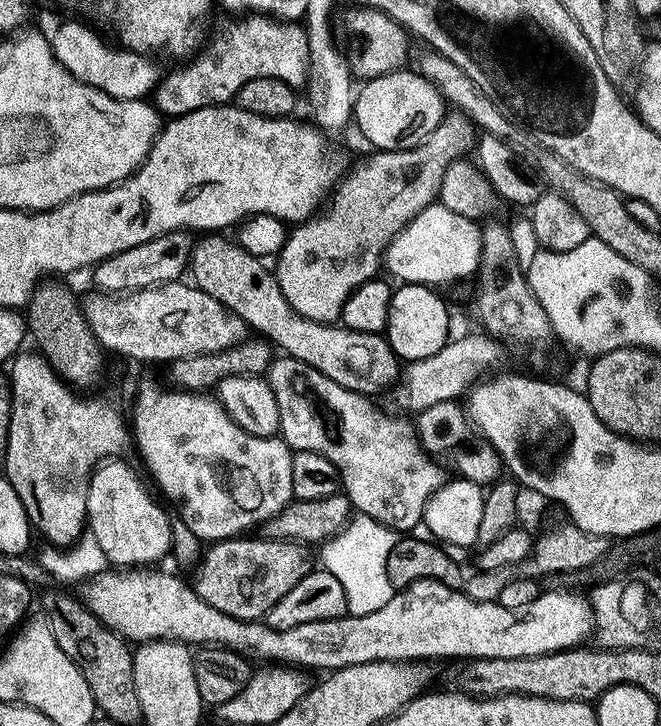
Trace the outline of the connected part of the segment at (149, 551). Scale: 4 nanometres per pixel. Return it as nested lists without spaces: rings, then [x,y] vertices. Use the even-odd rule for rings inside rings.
[[[112,458],[103,461],[92,473],[91,481],[87,490],[87,521],[86,526],[111,565],[118,566],[121,560],[132,560],[134,564],[148,564],[144,562],[154,562],[171,551],[170,534],[171,525],[169,523],[168,512],[163,509],[148,494],[141,480],[135,472],[124,463],[123,459]]]

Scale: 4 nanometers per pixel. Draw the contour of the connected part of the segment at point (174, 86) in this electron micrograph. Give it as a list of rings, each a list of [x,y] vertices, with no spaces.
[[[259,14],[232,19],[236,20],[222,25],[213,36],[211,33],[199,54],[157,83],[154,104],[165,117],[235,101],[236,92],[254,78],[278,78],[297,90],[307,85],[312,59],[308,53],[308,33],[299,23],[281,22]]]

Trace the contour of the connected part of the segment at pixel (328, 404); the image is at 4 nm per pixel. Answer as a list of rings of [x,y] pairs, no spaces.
[[[285,355],[279,359],[271,361],[266,379],[278,398],[279,435],[284,443],[293,452],[320,452],[322,458],[331,462],[338,470],[343,491],[357,513],[374,518],[397,534],[411,533],[411,528],[419,529],[426,502],[446,483],[446,475],[420,444],[415,423],[403,415],[391,416],[375,408],[369,397],[346,390],[346,386],[338,386],[338,382],[330,382],[330,378],[314,370],[314,366],[306,366],[306,362]]]

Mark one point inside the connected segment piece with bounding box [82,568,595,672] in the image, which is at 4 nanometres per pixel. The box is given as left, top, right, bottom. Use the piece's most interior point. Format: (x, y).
(427, 619)

